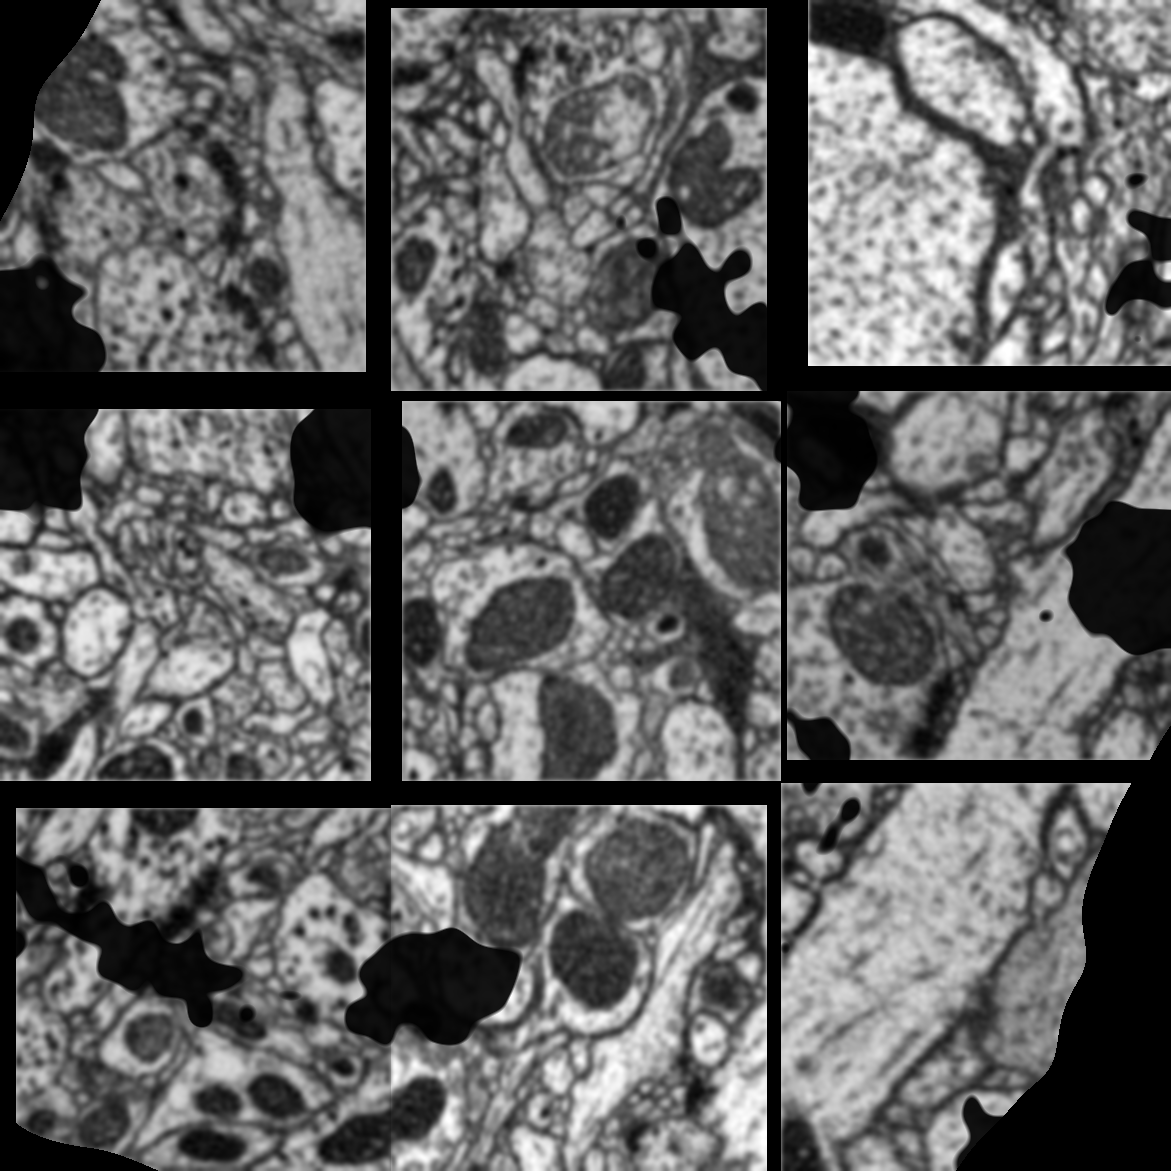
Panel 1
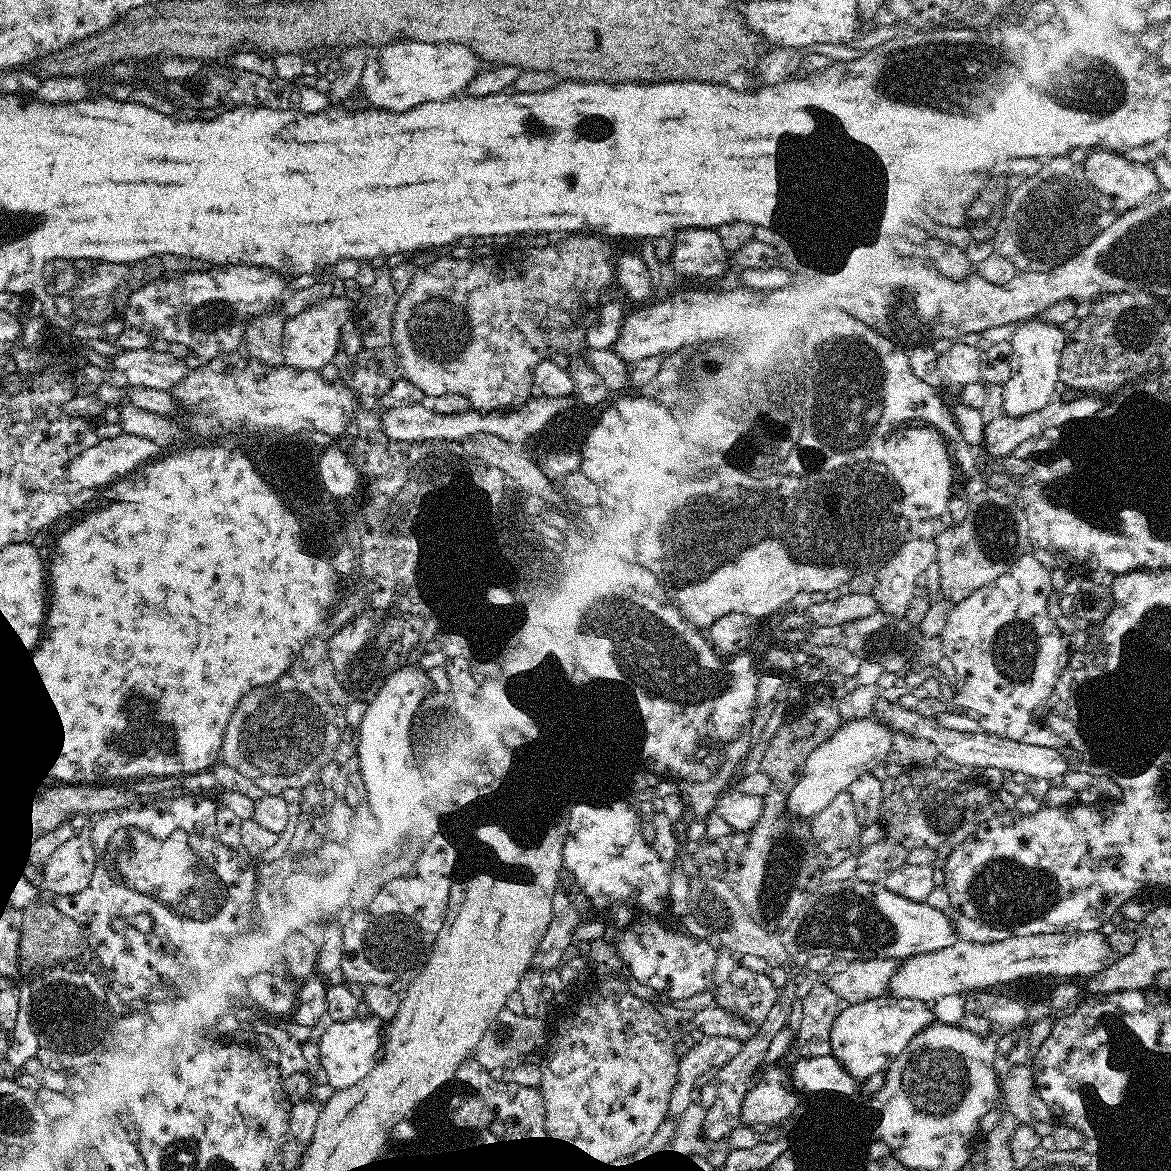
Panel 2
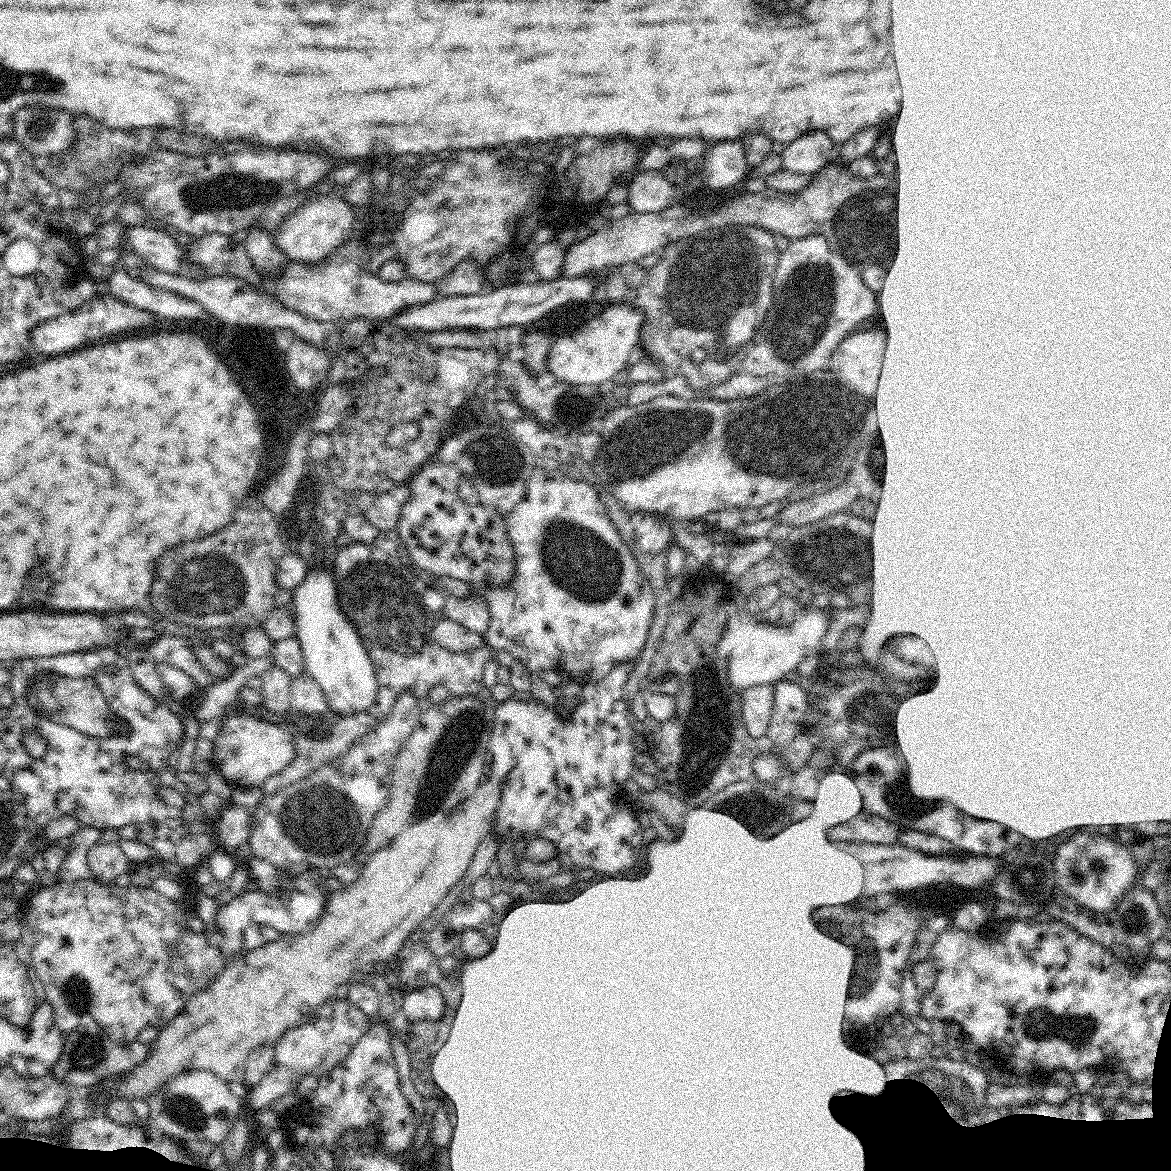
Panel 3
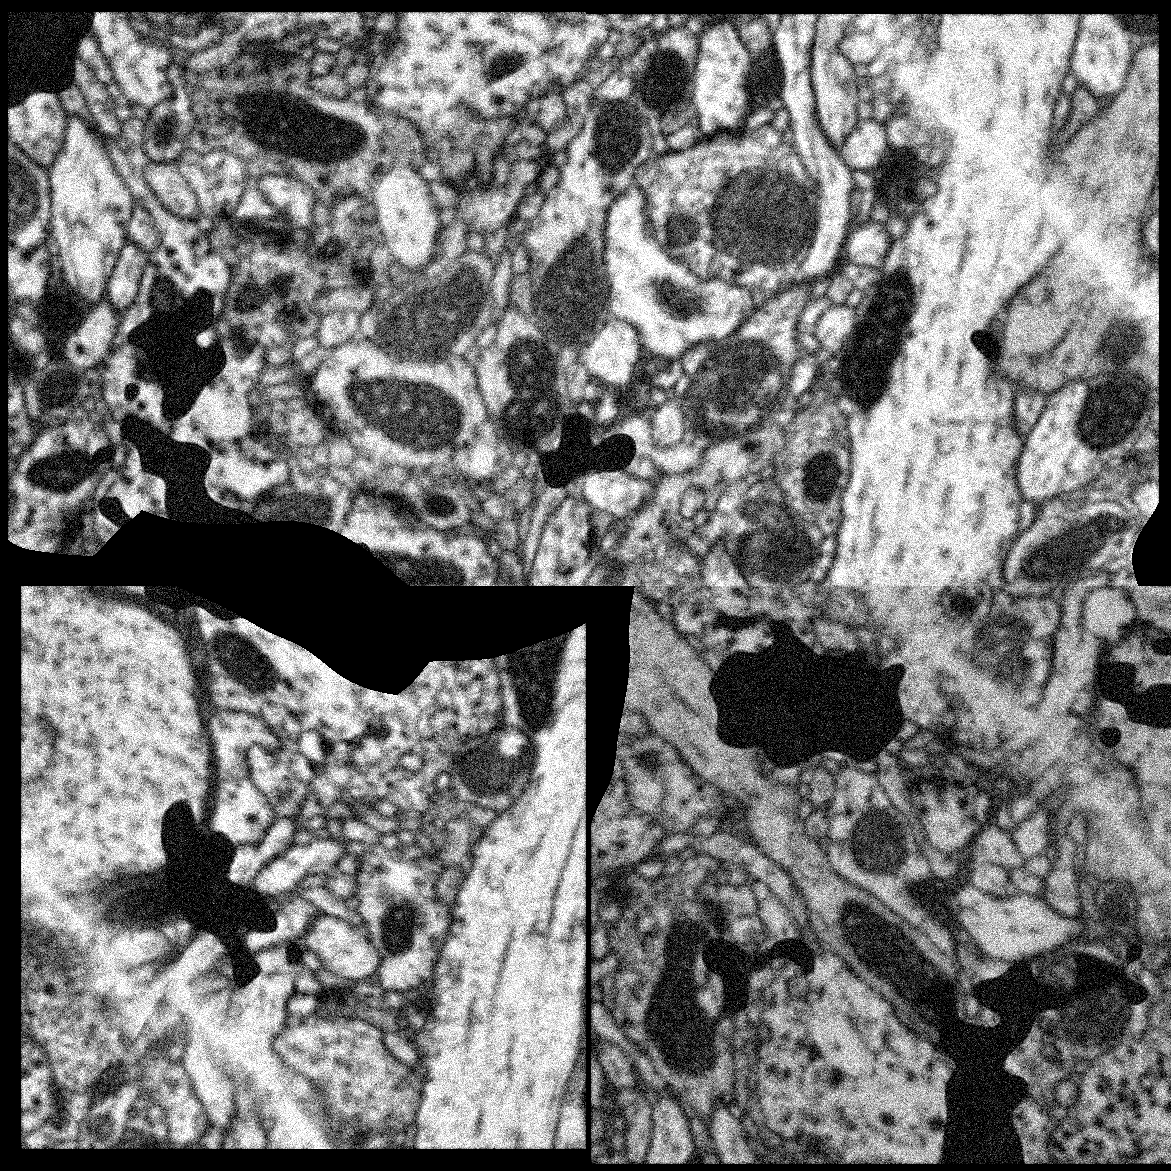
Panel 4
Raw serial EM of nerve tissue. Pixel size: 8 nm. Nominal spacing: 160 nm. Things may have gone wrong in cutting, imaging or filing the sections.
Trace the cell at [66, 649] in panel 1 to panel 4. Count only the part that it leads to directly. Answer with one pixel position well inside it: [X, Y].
[29, 113]

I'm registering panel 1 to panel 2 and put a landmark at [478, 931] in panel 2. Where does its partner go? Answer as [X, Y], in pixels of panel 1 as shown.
[360, 326]

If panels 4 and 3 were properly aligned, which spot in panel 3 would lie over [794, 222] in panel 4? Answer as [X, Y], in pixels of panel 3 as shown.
[717, 243]

